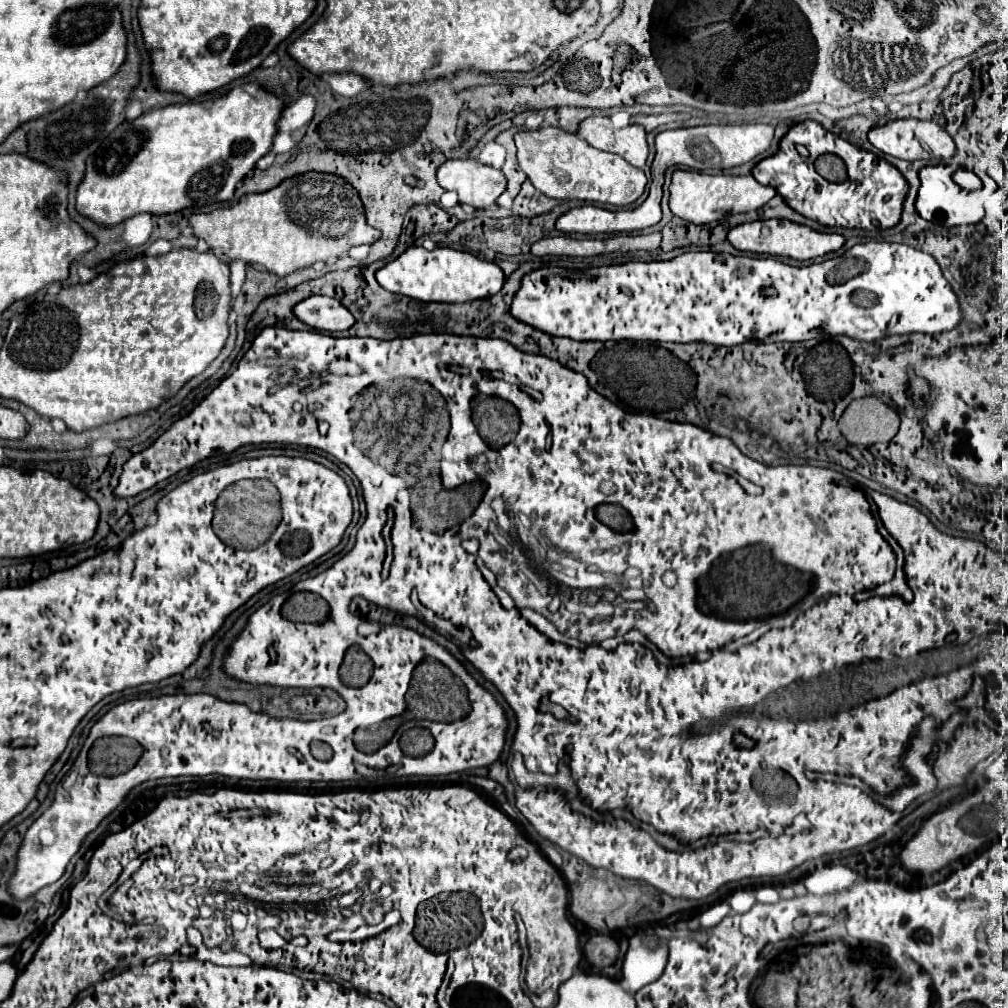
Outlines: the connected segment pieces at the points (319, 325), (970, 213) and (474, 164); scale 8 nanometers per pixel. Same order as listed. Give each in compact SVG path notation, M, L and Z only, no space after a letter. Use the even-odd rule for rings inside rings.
M313 295L295 307L297 319L317 331L347 331L355 325L355 317L333 297Z
M929 165L923 167L919 171L919 179L921 179L921 187L917 193L917 201L915 201L915 209L917 213L931 221L931 223L939 223L945 227L957 227L957 225L975 225L983 219L985 215L985 201L987 197L997 189L997 183L991 177L983 177L983 187L979 191L963 191L955 181L953 181L953 173L957 169L949 167L949 165Z
M451 159L437 169L437 181L445 191L457 191L459 203L475 209L491 207L505 191L505 175L475 159Z

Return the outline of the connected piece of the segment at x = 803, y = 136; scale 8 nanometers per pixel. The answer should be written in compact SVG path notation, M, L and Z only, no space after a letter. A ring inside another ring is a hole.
M803 121L791 127L789 133L781 139L779 151L755 165L753 177L761 185L771 185L785 199L785 203L797 213L825 227L849 227L849 229L895 227L901 219L901 207L909 189L905 177L891 163L843 141L841 137L825 131L815 121ZM821 153L835 153L835 155L821 155Z

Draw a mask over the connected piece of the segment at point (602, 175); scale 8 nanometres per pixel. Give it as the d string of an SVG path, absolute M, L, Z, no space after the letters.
M545 127L537 131L519 131L515 135L515 145L519 167L529 181L551 199L583 199L623 207L635 203L647 185L643 169L635 169L619 155L587 147L583 139L563 129Z

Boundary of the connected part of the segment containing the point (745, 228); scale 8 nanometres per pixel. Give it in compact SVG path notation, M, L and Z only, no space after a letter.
M759 219L753 223L743 223L733 227L729 231L729 243L739 251L761 253L761 255L781 255L797 261L809 261L809 259L817 259L827 253L839 251L845 245L845 237L837 233L817 233L811 227L797 225L787 219Z

